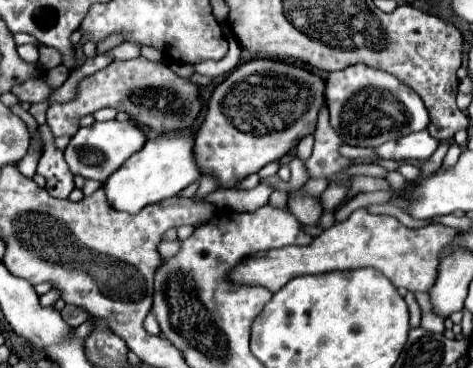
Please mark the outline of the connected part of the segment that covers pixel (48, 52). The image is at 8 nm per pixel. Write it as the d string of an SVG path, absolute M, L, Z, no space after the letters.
M39 45L39 53L41 53L39 61L43 63L45 69L53 69L53 67L57 67L57 65L63 63L63 55L61 55L61 51L57 51L55 47Z

